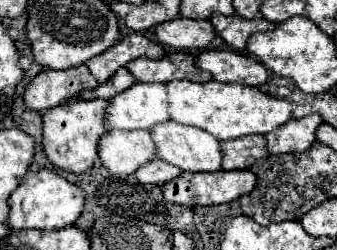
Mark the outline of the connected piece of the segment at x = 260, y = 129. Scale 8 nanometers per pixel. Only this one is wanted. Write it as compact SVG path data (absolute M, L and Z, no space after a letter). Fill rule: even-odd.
M176 79L166 83L168 87L168 113L170 119L182 125L198 127L214 135L218 141L236 139L252 133L268 133L280 125L284 125L292 117L292 101L270 97L256 87L240 85L240 83L194 83L188 79Z

